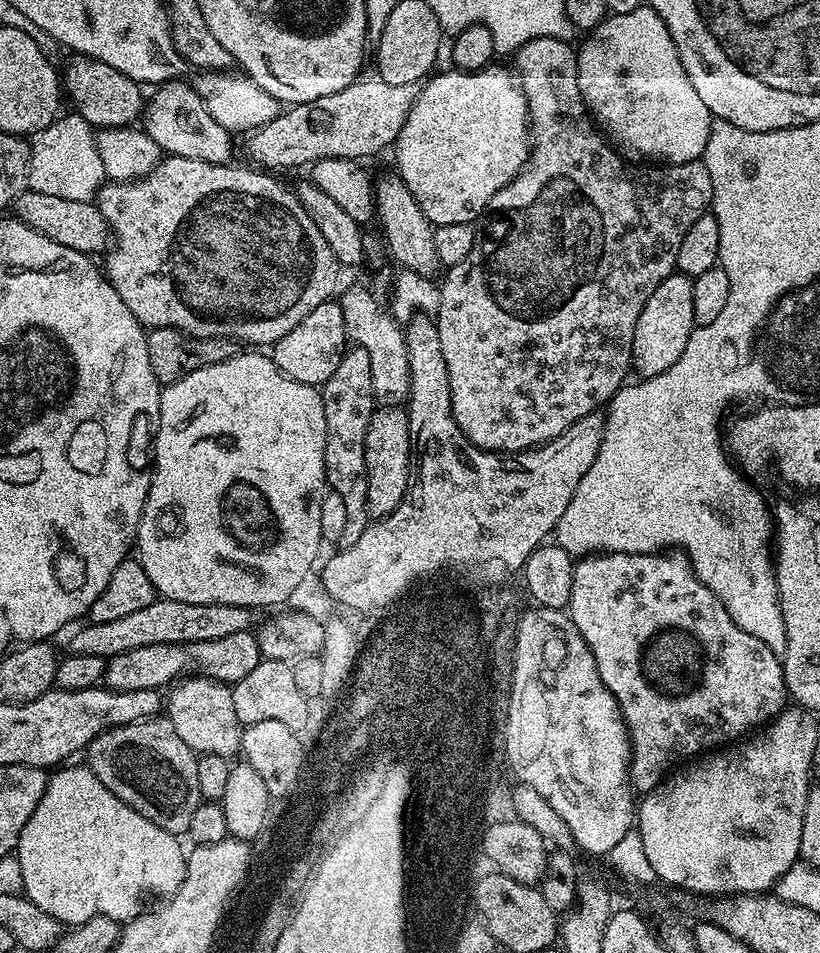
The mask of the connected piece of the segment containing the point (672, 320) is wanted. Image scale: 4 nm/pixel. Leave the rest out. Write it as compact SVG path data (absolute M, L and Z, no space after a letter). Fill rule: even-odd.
M679 274L666 277L658 290L650 294L646 306L642 306L642 314L638 314L632 339L632 368L640 371L639 375L644 378L670 370L670 366L682 358L682 350L686 350L686 342L690 342L690 334L695 327L692 280Z

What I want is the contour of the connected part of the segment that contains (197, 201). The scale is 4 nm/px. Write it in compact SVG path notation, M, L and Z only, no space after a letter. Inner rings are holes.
M165 155L156 167L140 179L131 182L108 182L96 193L94 203L106 218L114 237L114 247L107 253L108 261L102 264L103 271L114 290L118 290L118 298L126 302L126 310L130 310L130 314L134 314L134 318L138 318L138 322L144 325L145 329L176 328L187 336L225 336L226 339L235 340L241 345L248 344L244 346L271 346L278 338L282 338L282 334L294 330L294 326L298 326L298 322L302 322L302 318L306 318L306 314L310 314L314 306L322 306L322 302L333 299L337 291L336 259L330 246L326 246L326 238L322 238L322 230L318 230L318 226L310 222L310 214L306 214L295 191L291 187L287 188L282 181L275 180L272 177L275 175L267 171L257 170L252 166L232 167L231 163L211 164L194 158Z

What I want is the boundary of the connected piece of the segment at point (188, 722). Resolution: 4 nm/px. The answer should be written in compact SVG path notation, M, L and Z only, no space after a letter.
M192 674L173 683L170 691L172 693L166 696L166 715L186 746L201 756L218 754L232 758L240 752L242 725L238 714L234 714L234 698L229 685L211 680L209 676Z

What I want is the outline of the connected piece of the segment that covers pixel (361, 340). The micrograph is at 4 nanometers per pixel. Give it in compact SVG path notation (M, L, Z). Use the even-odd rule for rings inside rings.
M348 288L339 293L342 318L346 318L348 340L355 347L364 348L370 354L372 367L372 391L375 399L384 406L400 406L407 401L410 390L410 362L404 328L398 323L391 311L386 310L364 288Z

